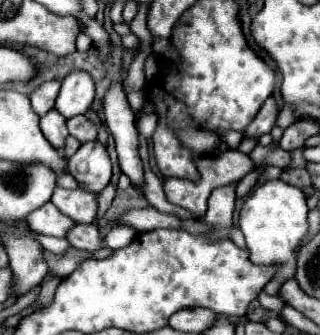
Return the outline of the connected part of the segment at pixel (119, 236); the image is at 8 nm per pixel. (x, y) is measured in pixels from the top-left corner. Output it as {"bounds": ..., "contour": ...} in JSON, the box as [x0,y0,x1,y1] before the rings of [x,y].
{"bounds":[104,226,136,250],"contour":[[[116,226],[116,228],[112,228],[112,230],[106,234],[104,242],[106,242],[108,248],[118,250],[118,248],[128,246],[128,244],[134,240],[134,236],[136,236],[134,228],[130,228],[130,226]]]}

